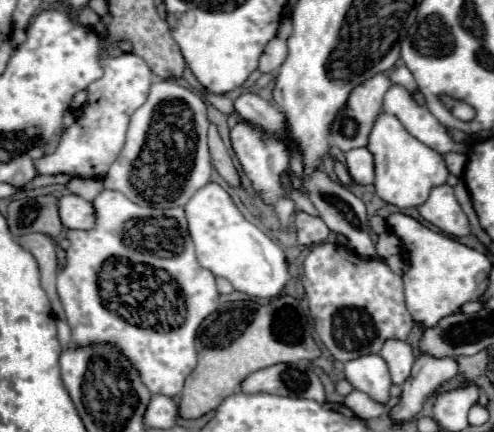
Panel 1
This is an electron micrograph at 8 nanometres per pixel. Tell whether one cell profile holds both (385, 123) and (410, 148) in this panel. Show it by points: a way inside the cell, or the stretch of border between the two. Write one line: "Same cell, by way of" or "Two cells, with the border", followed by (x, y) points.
Same cell, by way of (392, 140)

